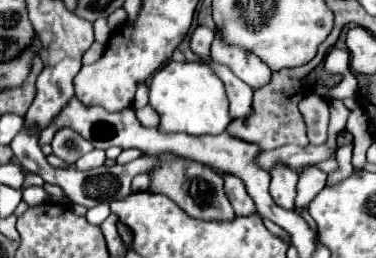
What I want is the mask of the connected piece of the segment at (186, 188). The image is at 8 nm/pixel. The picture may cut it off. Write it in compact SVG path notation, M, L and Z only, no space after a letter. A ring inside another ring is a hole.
M169 152L157 154L157 160L159 160L159 166L155 166L149 172L151 192L169 196L179 208L183 208L183 212L187 212L187 216L195 216L201 220L231 220L235 216L223 192L223 178L211 166L177 156L177 154L169 154Z

